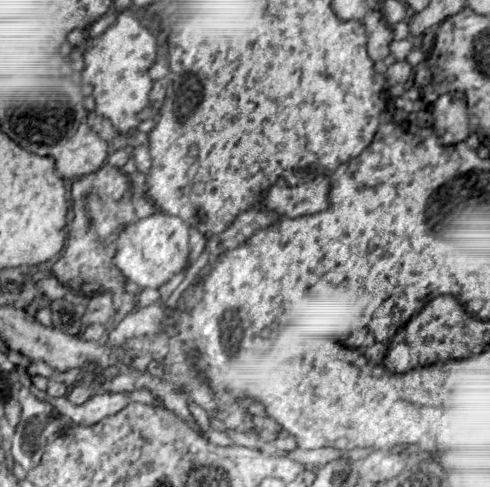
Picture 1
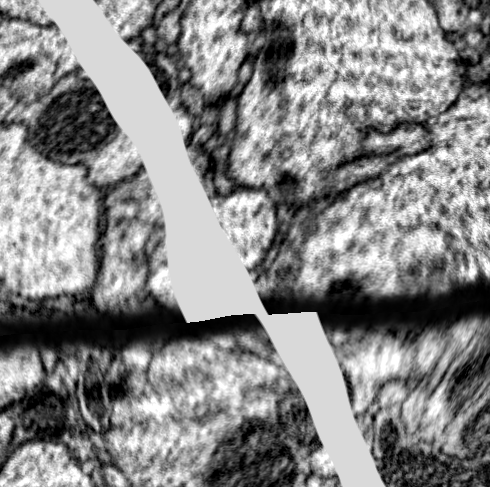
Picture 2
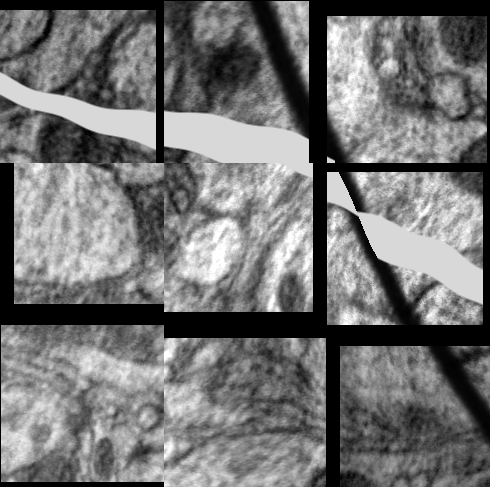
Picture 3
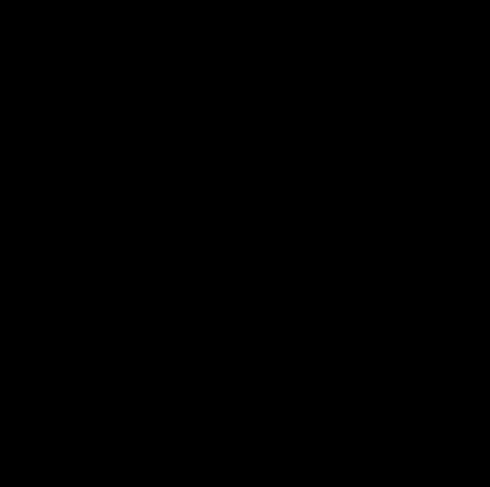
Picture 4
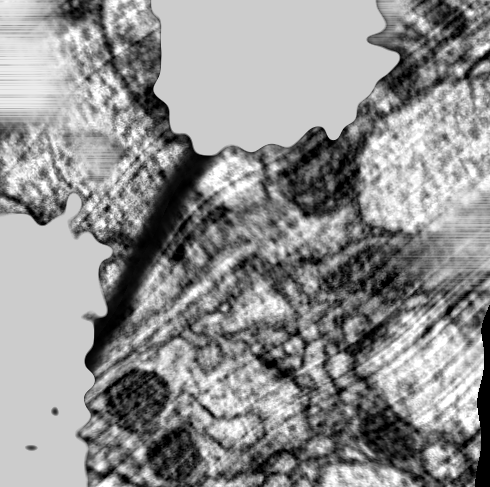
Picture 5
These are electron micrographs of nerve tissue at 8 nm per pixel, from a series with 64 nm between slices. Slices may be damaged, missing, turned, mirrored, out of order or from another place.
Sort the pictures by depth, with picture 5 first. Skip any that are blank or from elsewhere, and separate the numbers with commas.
5, 3, 1, 2

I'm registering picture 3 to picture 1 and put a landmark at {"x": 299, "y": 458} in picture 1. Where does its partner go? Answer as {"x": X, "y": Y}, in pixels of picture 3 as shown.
{"x": 421, "y": 450}

